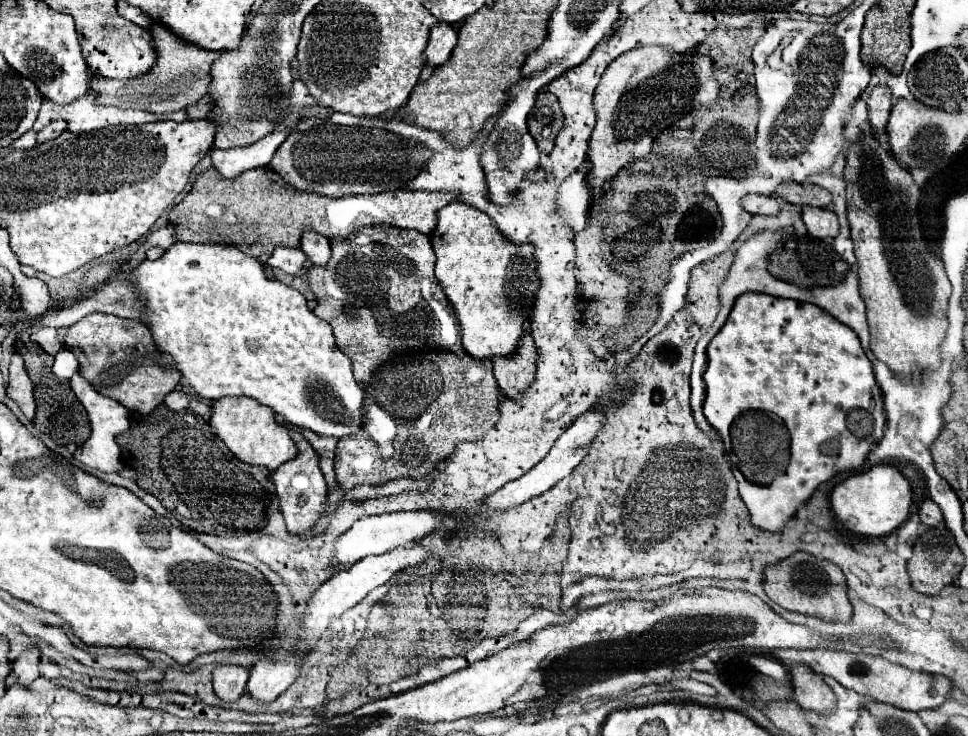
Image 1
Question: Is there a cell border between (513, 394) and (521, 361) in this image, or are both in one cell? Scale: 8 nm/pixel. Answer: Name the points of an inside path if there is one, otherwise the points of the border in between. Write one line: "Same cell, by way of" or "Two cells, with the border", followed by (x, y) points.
Same cell, by way of (506, 386), (503, 373), (516, 368)

